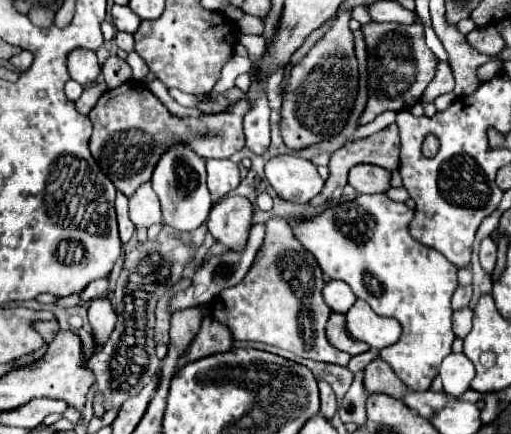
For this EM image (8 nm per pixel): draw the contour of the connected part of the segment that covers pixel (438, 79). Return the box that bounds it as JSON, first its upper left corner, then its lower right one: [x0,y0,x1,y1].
[421,62,455,102]

